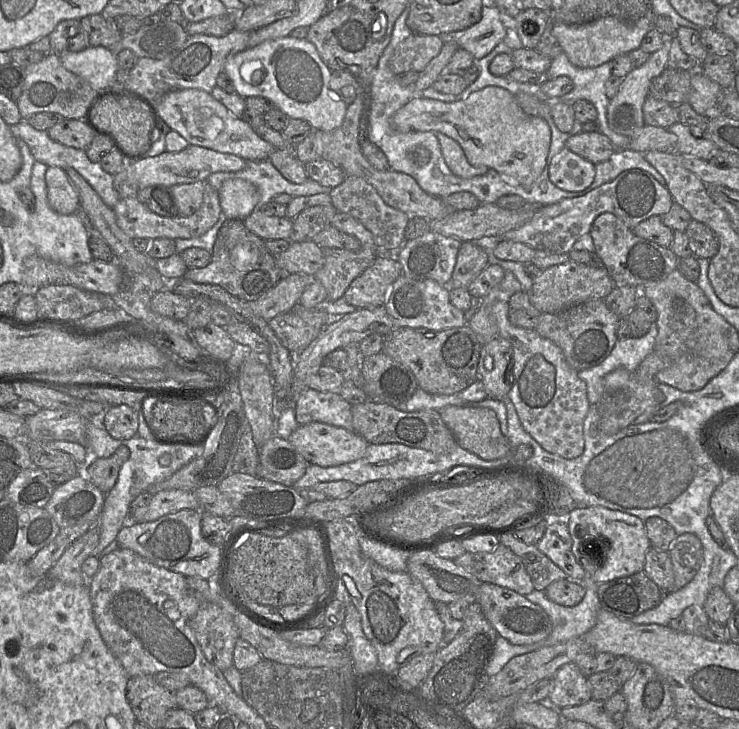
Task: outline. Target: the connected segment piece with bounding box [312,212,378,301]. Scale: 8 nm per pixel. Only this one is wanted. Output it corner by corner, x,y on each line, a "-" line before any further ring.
338,212
332,219
331,225
346,234
355,236
362,246
361,250
356,252
338,248
322,248
325,261
312,280
317,280
323,285
327,292
326,300
335,301
343,297
350,283
374,262
378,247
372,233
349,214

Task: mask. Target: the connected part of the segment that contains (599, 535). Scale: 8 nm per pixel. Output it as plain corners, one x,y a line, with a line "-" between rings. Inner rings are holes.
587,506
572,510
565,521
572,539
573,555
579,563
583,547
581,539
599,544
590,543
587,546
585,552
587,557
600,555
606,549
609,559
599,556
599,572
596,577
591,577
591,581
605,583
643,571
646,552
651,546
646,534
645,522
637,516
602,506
-
593,546
599,547
594,549

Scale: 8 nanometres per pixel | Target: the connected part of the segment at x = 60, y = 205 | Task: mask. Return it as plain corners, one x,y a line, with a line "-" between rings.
49,166
45,181
48,203
54,211
62,215
78,212
78,193
63,168

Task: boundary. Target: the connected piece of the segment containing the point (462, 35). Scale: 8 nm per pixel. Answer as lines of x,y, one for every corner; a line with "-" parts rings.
482,5
481,19
467,29
440,34
446,42
455,42
469,51
476,60
489,54
507,35
504,15
496,6

